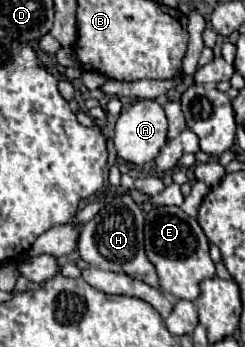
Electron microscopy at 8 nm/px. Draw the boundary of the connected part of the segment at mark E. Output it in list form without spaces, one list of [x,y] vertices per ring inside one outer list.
[[[152,206],[146,210],[144,250],[156,268],[160,290],[166,296],[194,302],[200,296],[200,282],[216,276],[204,230],[178,206]]]

